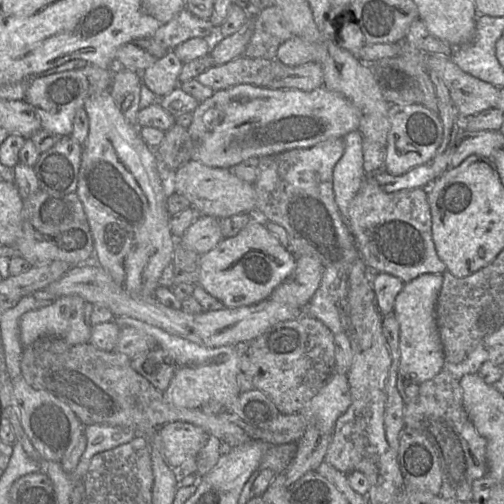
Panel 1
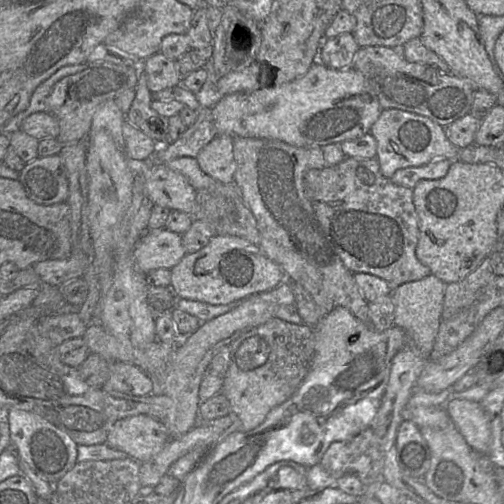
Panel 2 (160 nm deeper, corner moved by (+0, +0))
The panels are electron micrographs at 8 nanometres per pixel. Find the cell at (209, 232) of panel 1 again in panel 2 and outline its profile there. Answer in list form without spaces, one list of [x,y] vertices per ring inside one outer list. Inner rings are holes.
[[[167,228],[146,231],[139,238],[133,252],[137,268],[146,275],[156,269],[171,269],[185,255],[181,235]]]

